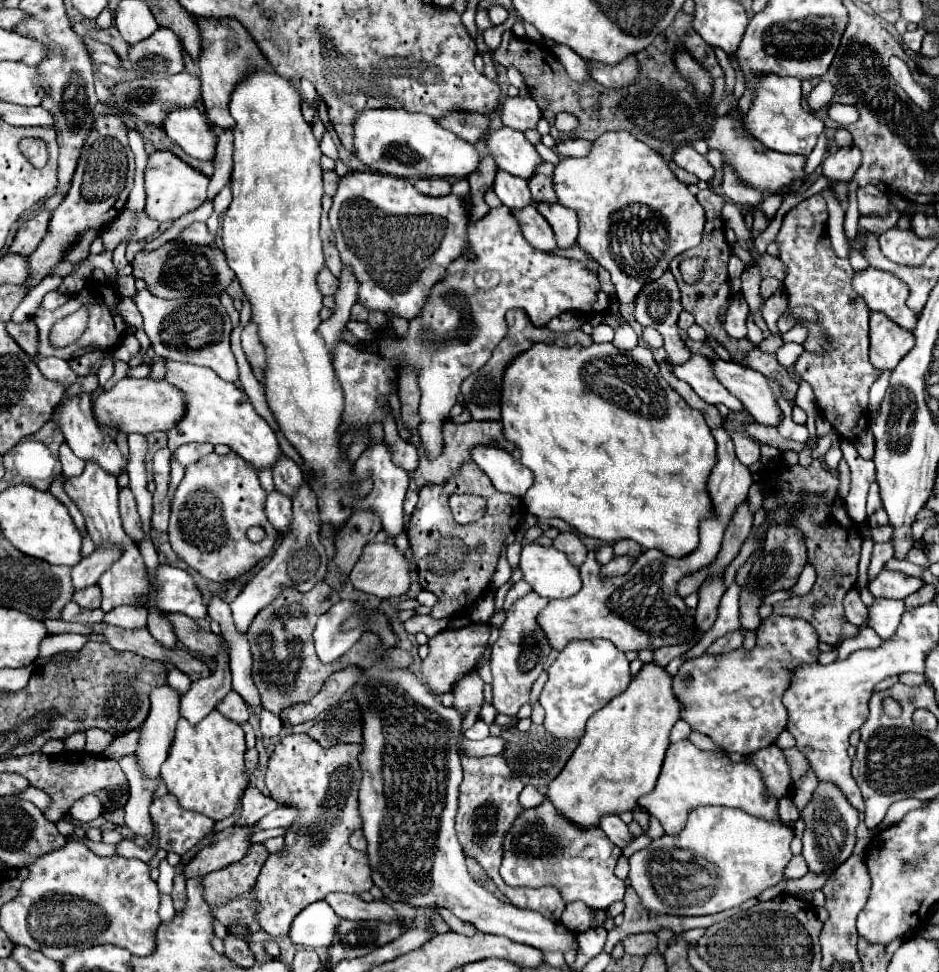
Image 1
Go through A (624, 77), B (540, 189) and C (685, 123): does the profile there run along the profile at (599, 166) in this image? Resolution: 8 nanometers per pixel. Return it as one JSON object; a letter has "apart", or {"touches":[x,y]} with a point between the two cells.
{"A":"apart","B":{"touches":[553,184]},"C":{"touches":[638,140]}}

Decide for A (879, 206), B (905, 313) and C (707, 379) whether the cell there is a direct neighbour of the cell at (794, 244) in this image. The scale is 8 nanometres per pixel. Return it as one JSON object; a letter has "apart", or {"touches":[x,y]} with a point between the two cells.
{"A":"apart","B":{"touches":[859,294]},"C":"apart"}

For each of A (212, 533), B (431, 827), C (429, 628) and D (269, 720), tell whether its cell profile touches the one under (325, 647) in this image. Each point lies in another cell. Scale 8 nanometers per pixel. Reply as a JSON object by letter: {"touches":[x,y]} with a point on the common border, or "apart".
{"A":"apart","B":{"touches":[353,628]},"C":"apart","D":"apart"}

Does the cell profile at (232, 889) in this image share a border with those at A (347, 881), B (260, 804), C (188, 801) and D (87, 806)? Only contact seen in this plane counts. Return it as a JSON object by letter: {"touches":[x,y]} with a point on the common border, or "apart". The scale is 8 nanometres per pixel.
{"A":{"touches":[260,869]},"B":"apart","C":"apart","D":"apart"}

